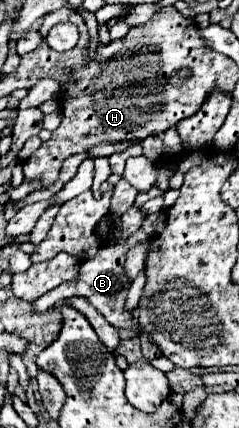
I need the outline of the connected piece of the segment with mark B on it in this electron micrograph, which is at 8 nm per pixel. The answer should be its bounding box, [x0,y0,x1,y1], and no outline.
[35,228,159,360]

